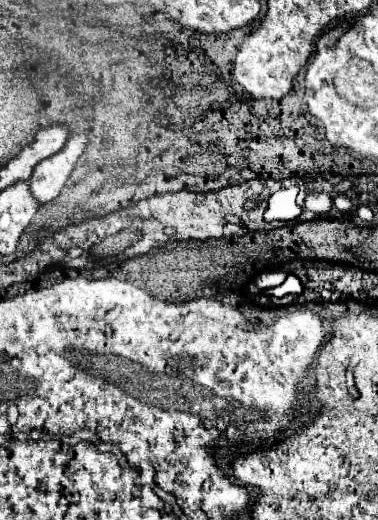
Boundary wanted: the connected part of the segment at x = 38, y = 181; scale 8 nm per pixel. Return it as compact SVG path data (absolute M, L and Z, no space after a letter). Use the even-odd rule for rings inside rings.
M86 132L72 134L60 152L56 152L54 156L36 164L36 168L30 176L30 188L32 188L34 198L40 204L50 202L60 194L66 178L74 170L78 158L86 150L88 142L90 142L90 136Z

